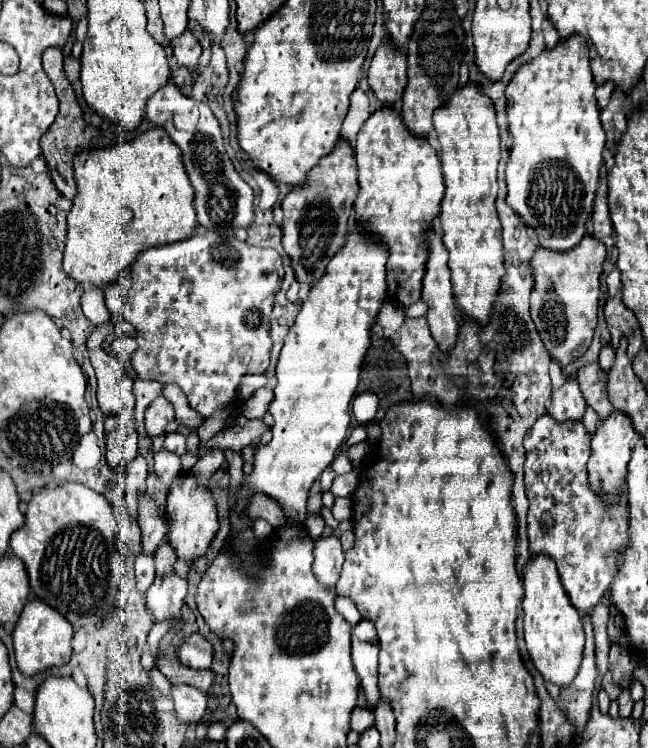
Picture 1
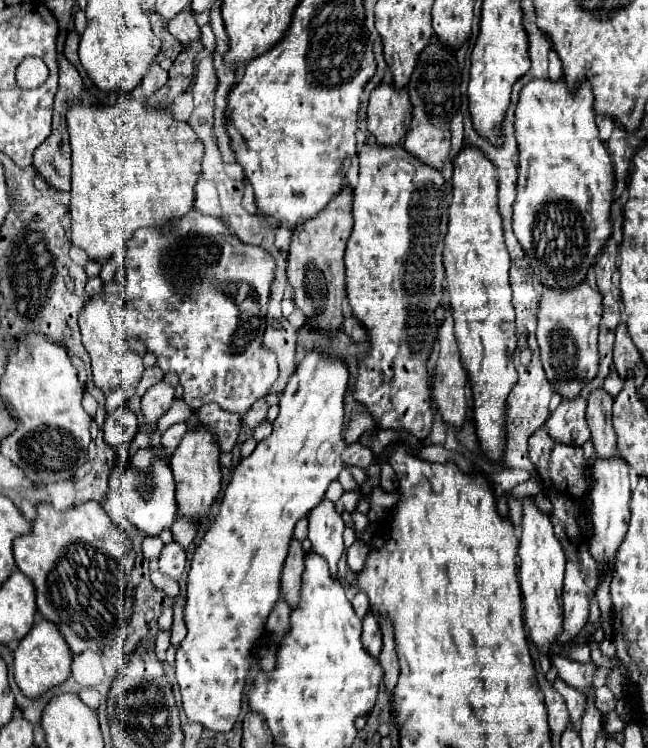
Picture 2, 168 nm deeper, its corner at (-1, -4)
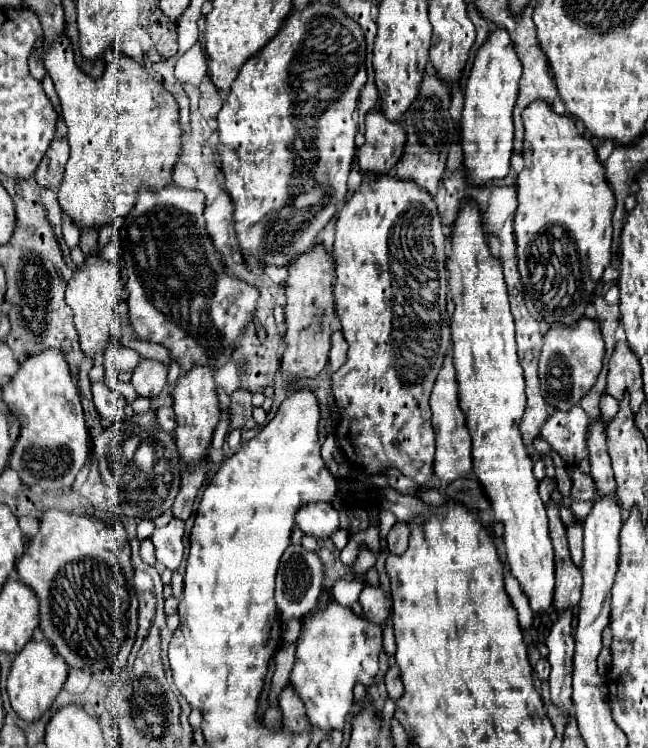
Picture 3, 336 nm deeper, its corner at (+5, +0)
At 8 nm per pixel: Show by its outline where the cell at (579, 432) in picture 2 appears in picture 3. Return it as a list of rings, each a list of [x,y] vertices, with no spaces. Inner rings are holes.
[[[580,405],[568,411],[554,411],[544,423],[540,437],[566,461],[568,467],[576,467],[584,457],[588,457],[586,447],[586,427],[588,415]]]

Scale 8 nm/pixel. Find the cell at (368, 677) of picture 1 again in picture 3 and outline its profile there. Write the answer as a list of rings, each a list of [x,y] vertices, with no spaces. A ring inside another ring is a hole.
[[[364,585],[362,593],[360,593],[360,605],[364,611],[364,617],[376,625],[382,625],[382,621],[388,617],[390,613],[390,601],[386,599],[384,591],[380,587],[370,587]]]

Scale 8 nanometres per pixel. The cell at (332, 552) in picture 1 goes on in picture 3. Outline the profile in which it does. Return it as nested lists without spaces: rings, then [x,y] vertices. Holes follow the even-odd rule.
[[[306,503],[296,515],[296,525],[316,539],[330,539],[338,529],[338,511],[332,503]]]

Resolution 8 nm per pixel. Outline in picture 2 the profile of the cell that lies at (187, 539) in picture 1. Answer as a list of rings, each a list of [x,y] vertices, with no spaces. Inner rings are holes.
[[[190,429],[182,437],[180,445],[176,447],[170,467],[174,471],[176,481],[176,501],[178,501],[178,513],[186,513],[192,519],[200,519],[210,505],[214,503],[218,491],[220,491],[220,447],[212,431],[208,429]]]

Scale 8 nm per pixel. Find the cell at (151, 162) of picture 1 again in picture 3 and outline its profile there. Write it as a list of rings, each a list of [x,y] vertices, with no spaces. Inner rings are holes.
[[[66,35],[60,37],[60,41],[56,41],[52,49],[48,49],[48,53],[44,55],[44,65],[54,79],[56,93],[62,105],[62,117],[68,125],[70,159],[66,163],[58,201],[62,211],[80,231],[88,227],[98,229],[108,225],[112,219],[128,217],[140,189],[164,189],[168,185],[174,185],[172,171],[182,151],[182,127],[178,121],[178,103],[164,89],[164,85],[156,83],[154,77],[138,61],[118,54],[106,64],[104,75],[100,79],[90,79],[76,67],[74,53]]]

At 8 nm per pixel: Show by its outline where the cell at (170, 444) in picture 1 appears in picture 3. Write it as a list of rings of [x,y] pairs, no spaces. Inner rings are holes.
[[[160,407],[158,411],[156,411],[156,423],[164,429],[164,431],[174,431],[174,425],[176,425],[176,421],[174,421],[174,409],[172,407]]]

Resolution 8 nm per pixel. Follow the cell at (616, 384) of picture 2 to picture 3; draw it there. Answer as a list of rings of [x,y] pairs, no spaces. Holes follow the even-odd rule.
[[[608,393],[600,395],[600,415],[604,419],[604,423],[608,423],[618,411],[618,401],[614,397],[608,397]]]

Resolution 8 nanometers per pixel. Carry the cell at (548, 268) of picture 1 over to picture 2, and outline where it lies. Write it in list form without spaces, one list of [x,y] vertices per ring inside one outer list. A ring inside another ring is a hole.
[[[586,281],[578,289],[558,293],[558,289],[544,289],[538,305],[538,345],[540,357],[554,393],[564,399],[580,395],[582,385],[598,375],[598,325],[602,317],[602,295]]]

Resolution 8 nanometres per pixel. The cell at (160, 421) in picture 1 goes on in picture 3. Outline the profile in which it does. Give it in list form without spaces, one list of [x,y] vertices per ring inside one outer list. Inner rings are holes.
[[[144,357],[132,375],[132,385],[140,397],[154,399],[166,387],[166,375],[168,375],[166,365],[162,365],[156,359]]]

